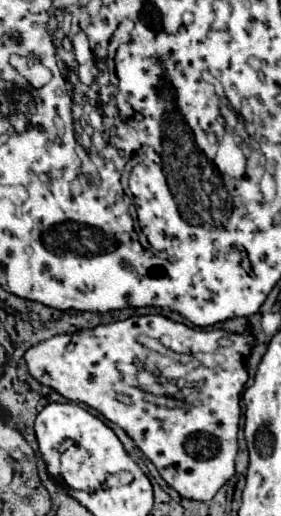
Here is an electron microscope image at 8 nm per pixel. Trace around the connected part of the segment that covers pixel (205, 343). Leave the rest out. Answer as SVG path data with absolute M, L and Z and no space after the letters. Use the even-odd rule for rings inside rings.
M156 314L156 316L128 318L122 322L96 326L92 330L78 330L74 334L54 336L46 342L32 346L24 358L26 358L30 374L40 384L54 388L58 394L62 394L64 398L68 398L72 402L80 402L80 404L86 404L86 406L98 410L104 418L108 418L110 422L124 428L124 432L136 442L136 446L152 460L152 464L158 468L160 476L176 492L180 492L180 496L190 498L190 500L212 500L214 494L234 476L234 460L238 454L238 438L236 436L238 436L238 424L240 424L240 394L248 380L244 358L250 356L250 350L254 344L250 326L242 334L230 336L232 342L228 346L222 346L222 336L224 336L222 330L194 330L194 328L188 328L186 324L180 324L180 322L174 322L162 314ZM140 334L160 340L166 348L170 348L174 352L220 352L226 356L226 362L214 370L204 368L204 374L202 374L200 364L196 364L196 362L190 364L194 374L186 374L186 378L184 378L184 380L190 380L188 388L184 386L178 392L178 398L176 398L176 402L172 402L172 406L162 406L162 416L160 416L160 414L150 412L148 408L132 404L132 400L126 394L122 374L116 368L118 362L134 362L136 352L142 350L142 344L138 342Z

